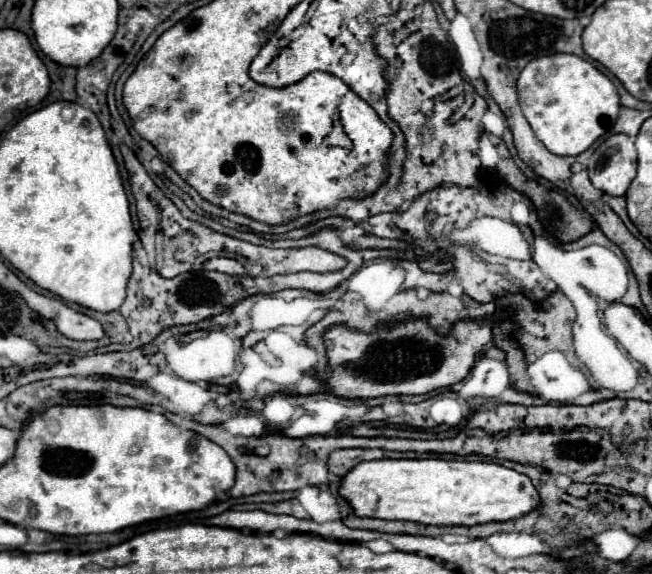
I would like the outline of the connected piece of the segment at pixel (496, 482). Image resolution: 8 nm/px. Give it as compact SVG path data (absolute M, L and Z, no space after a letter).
M382 459L358 463L340 483L340 495L348 499L358 517L400 519L424 525L480 525L518 519L538 507L538 491L530 477L492 461L458 459Z

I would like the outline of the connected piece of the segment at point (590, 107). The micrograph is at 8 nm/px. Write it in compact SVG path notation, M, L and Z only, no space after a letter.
M554 53L530 61L516 83L518 101L536 137L554 155L580 155L598 137L614 127L620 99L614 83L590 61Z

